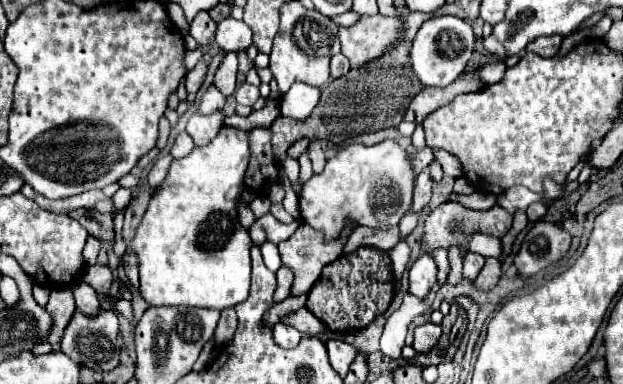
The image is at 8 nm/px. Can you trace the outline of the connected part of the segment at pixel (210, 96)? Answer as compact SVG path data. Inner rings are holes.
M210 85L208 91L204 93L202 101L200 101L200 113L214 113L214 111L220 111L226 103L226 97L214 87Z

